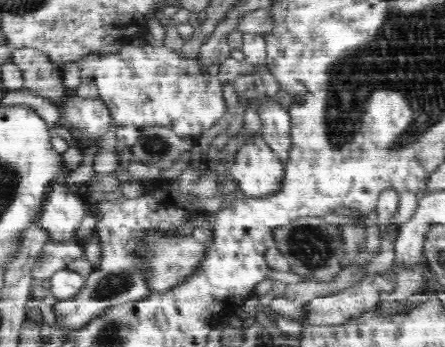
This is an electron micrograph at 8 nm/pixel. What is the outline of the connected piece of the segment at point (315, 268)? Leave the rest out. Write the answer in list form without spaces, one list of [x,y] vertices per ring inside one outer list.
[[[298,217],[288,225],[277,227],[273,231],[275,246],[286,256],[292,273],[302,275],[312,281],[332,281],[345,266],[345,243],[336,223],[326,223],[320,217]]]

